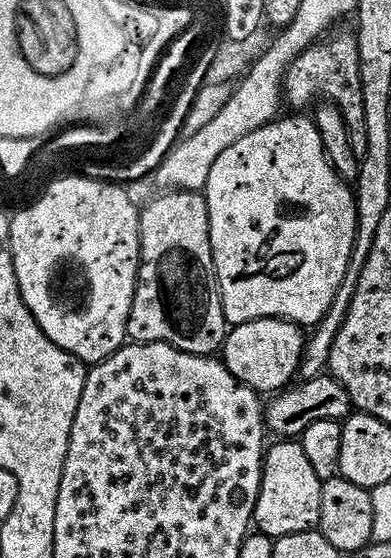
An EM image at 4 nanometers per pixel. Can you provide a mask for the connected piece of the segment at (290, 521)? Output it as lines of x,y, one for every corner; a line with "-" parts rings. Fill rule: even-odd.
280,438
267,445
260,489
252,511
255,531
277,537
315,529
320,522
320,482
310,467
299,439

